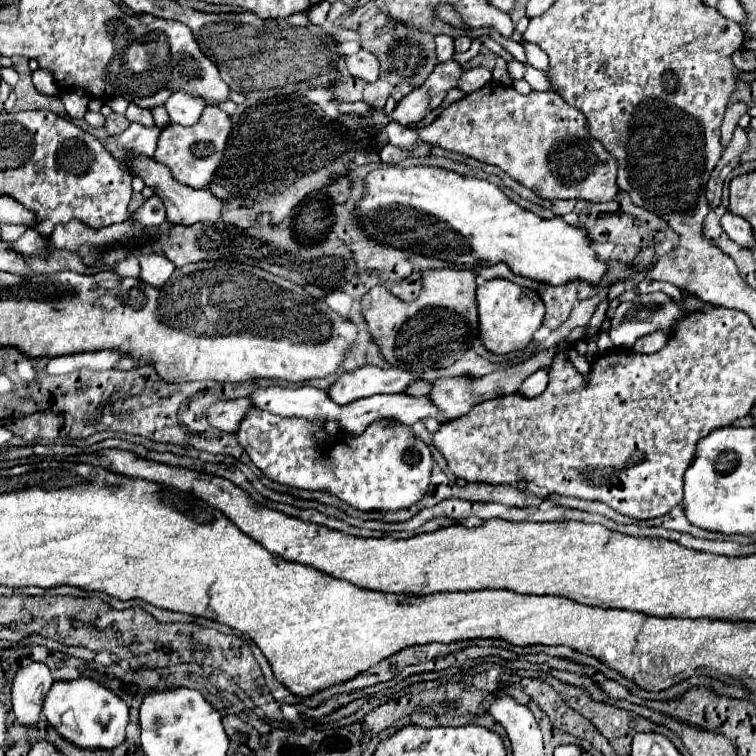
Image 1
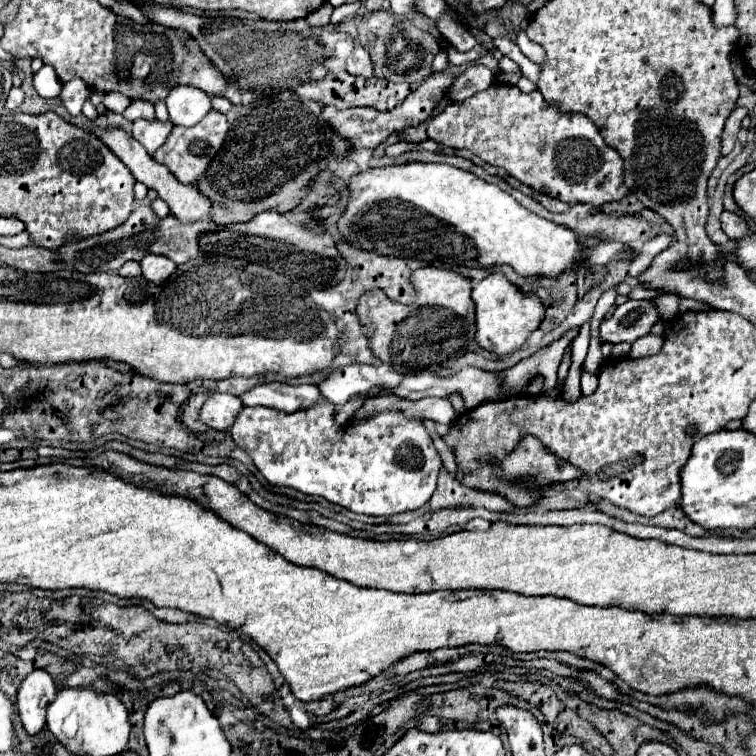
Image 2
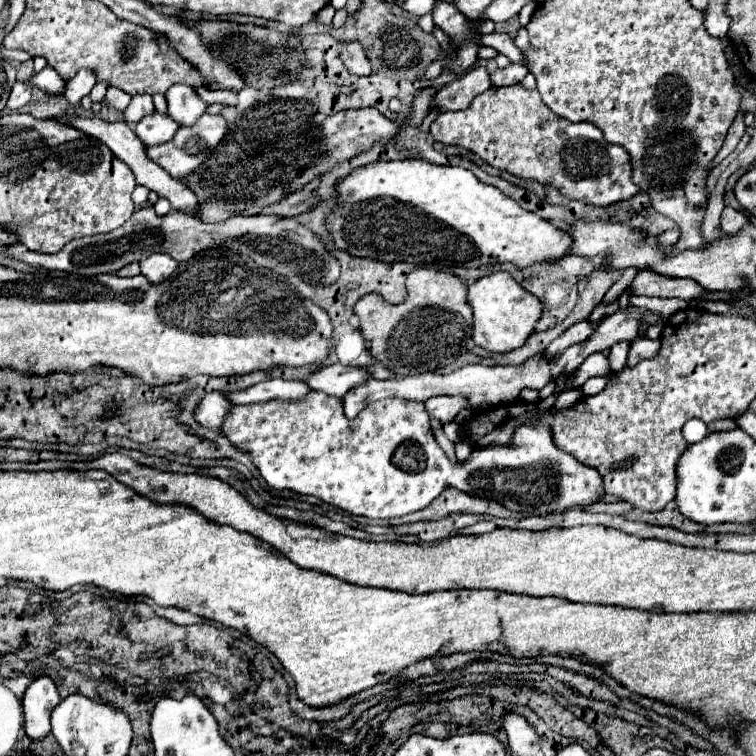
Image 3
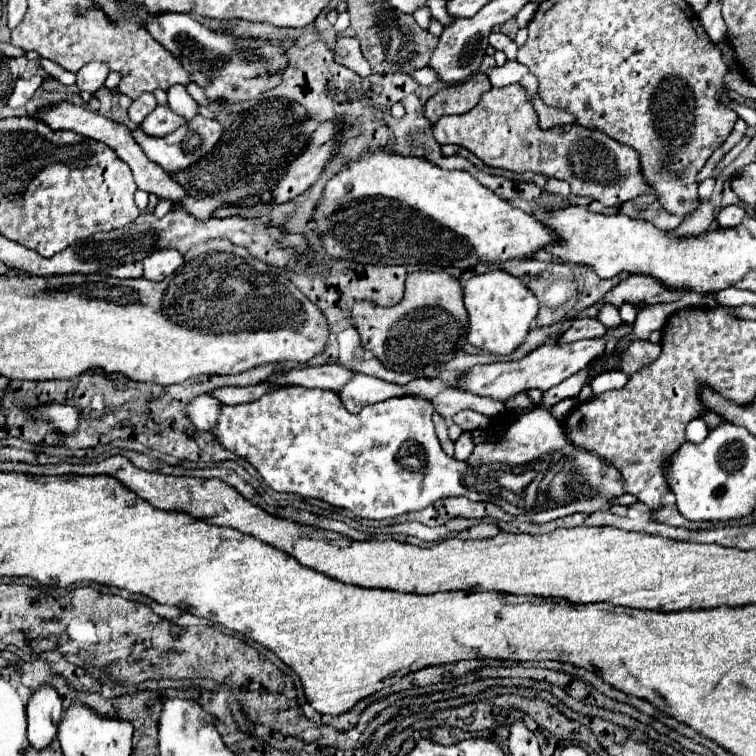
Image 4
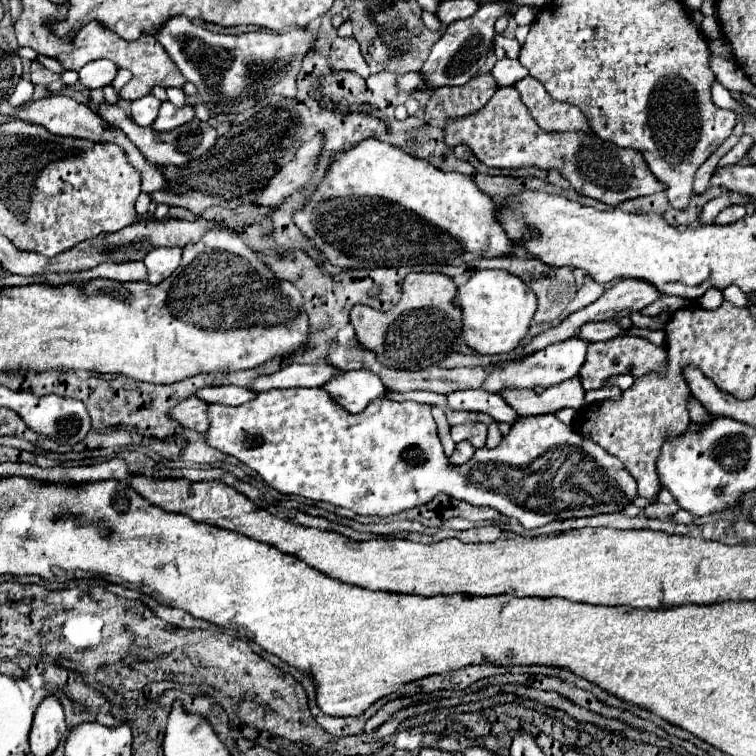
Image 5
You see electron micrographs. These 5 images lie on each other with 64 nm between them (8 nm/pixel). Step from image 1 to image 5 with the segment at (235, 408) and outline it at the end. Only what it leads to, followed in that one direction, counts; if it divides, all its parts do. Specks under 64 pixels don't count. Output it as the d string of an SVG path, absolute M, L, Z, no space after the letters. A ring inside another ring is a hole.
M186 398L180 404L176 404L168 416L178 422L182 428L190 428L196 430L200 434L204 434L204 428L208 426L208 412L206 412L208 404L204 404L202 400L196 398Z

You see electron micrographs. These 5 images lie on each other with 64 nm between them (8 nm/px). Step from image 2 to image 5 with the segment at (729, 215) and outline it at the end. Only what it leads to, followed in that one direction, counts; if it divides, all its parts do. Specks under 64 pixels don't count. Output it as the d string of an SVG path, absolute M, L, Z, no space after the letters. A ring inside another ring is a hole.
M728 206L728 208L724 208L718 216L716 216L716 224L734 224L734 222L738 222L740 218L744 218L744 214L746 214L746 208L744 206Z

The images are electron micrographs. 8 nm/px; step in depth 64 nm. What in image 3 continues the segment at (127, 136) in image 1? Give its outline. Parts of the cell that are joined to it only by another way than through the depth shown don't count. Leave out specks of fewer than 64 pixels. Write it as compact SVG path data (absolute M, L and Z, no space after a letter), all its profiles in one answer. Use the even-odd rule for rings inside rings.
M152 112L136 124L136 136L142 138L146 146L156 146L172 140L178 128L180 124L176 124L176 120L172 120L168 114Z

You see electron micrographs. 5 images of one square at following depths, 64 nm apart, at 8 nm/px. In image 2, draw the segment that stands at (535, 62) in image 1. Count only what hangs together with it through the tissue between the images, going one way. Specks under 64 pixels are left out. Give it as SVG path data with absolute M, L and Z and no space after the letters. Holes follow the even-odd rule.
M520 28L518 30L518 38L516 38L516 44L518 44L518 48L528 56L528 58L532 58L536 64L540 64L540 60L544 58L544 50L538 46L538 44L534 44L534 42L530 42L528 40L528 36L526 36L526 32Z

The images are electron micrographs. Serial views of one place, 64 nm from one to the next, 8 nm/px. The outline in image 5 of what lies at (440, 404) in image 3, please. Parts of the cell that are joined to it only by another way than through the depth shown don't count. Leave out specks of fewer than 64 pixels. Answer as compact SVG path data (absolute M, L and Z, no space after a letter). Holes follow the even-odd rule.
M464 390L464 392L454 392L448 396L448 404L454 410L474 410L474 412L484 412L490 414L496 422L506 422L514 424L520 414L502 400L502 396L488 392L488 390Z

